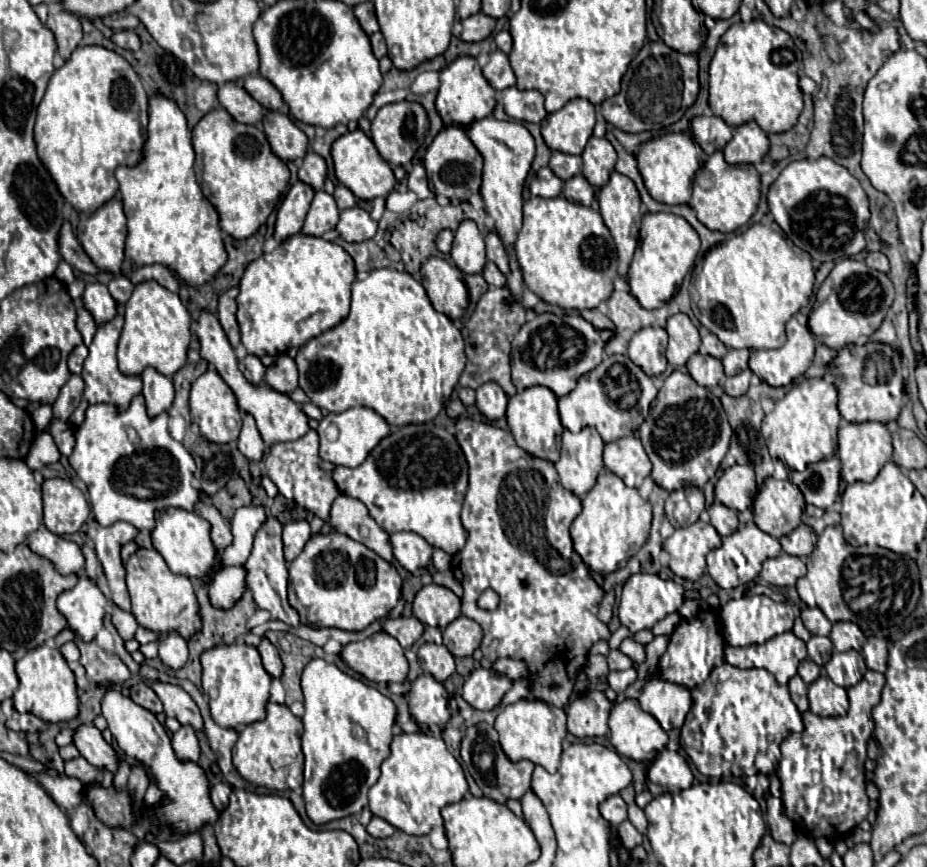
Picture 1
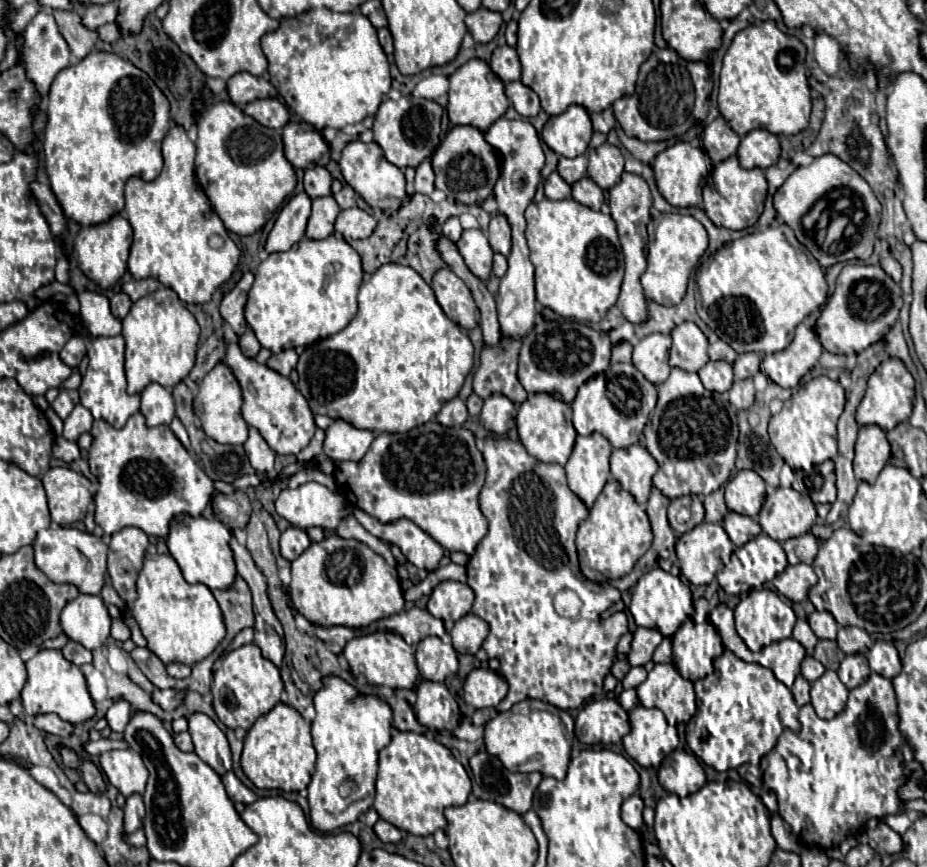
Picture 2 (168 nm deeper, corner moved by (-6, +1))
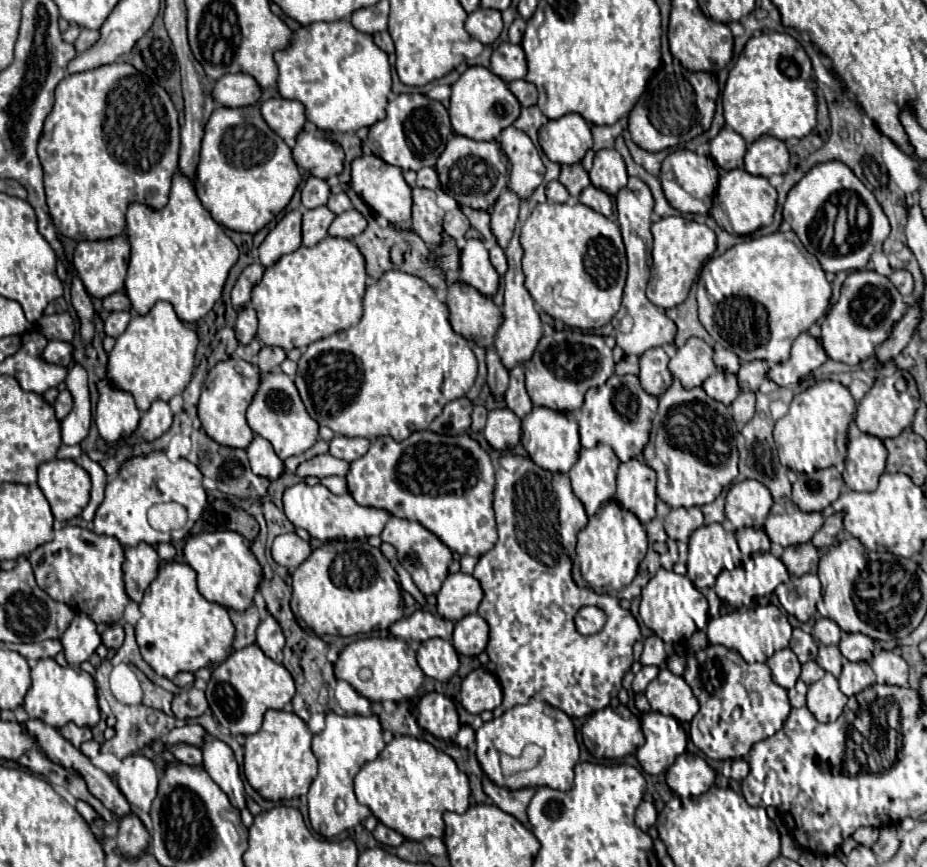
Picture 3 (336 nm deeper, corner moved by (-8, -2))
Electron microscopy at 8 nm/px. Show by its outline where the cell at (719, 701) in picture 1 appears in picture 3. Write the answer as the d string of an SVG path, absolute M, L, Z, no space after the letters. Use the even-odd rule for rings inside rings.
M675 643L673 653L687 661L683 679L699 701L699 713L691 721L691 741L709 759L741 759L753 743L761 741L761 737L771 737L783 727L791 711L787 689L773 681L771 669L765 663L749 665L741 661L735 649L725 649L723 645L707 645L697 653L689 653L689 647ZM701 721L709 731L703 733L699 729Z

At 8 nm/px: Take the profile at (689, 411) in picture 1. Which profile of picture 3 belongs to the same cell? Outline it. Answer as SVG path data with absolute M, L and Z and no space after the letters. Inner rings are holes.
M675 379L659 397L651 441L643 451L645 463L657 473L657 497L669 507L701 507L713 503L737 477L737 427L729 407L697 389L683 389Z

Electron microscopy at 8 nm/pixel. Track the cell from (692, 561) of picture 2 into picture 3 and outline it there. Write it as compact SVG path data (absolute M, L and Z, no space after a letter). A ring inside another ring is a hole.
M719 523L703 525L689 539L687 577L697 589L713 587L717 575L724 569L733 570L739 566L741 559L733 533L725 531Z

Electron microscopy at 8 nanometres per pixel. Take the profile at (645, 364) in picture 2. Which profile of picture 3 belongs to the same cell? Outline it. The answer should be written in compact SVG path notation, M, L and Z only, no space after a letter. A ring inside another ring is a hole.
M661 347L645 351L643 357L639 359L639 365L641 365L639 381L649 395L659 397L673 383L673 375L669 373L667 363L669 363L669 357Z

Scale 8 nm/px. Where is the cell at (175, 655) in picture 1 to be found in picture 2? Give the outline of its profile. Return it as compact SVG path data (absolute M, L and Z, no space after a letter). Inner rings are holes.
M171 662L167 666L167 672L173 676L173 678L187 678L191 674L191 668L187 664L181 664L181 662Z

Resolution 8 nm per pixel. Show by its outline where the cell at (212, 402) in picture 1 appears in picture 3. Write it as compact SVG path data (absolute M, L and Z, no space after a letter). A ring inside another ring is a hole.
M227 359L217 363L201 389L201 401L199 401L199 419L201 425L205 429L205 433L217 441L219 445L227 445L227 447L235 447L235 449L247 449L249 443L253 441L253 431L247 425L245 419L245 411L251 405L253 395L259 389L259 381L261 381L261 369L257 365L251 365L243 359Z

